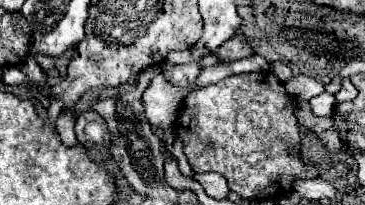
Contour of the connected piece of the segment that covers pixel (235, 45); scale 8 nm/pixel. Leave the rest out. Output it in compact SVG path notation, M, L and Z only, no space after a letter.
M233 36L215 54L221 58L221 62L233 62L233 60L239 60L239 58L247 58L253 52L255 52L255 48L253 48L253 44L251 44L249 38Z

